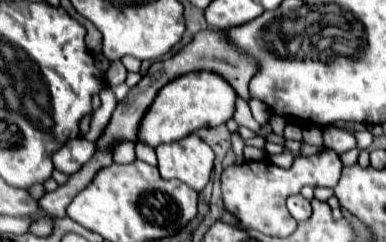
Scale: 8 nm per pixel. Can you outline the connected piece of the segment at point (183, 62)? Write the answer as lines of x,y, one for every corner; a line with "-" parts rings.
202,30
202,32
198,32
194,36
194,40
188,46
184,46
172,58
166,58
162,62
154,62
150,66
150,70
146,72
146,76
134,88
130,88
128,96
118,102
108,126
102,132
102,136
96,140
96,150
106,150
106,148
116,146
118,142
124,142
124,140
132,140
134,142
136,140
138,122
144,116
144,112
148,110
148,106
152,104
152,100
156,98
158,90
166,82
170,82
170,80
174,80
178,76
184,76
188,72
200,72
200,70
220,74
236,90
238,96
242,96
244,100
250,98
248,96
248,82
256,74
256,62
252,58
248,58
242,50
238,50
234,44
230,44
222,32
218,32
218,30

